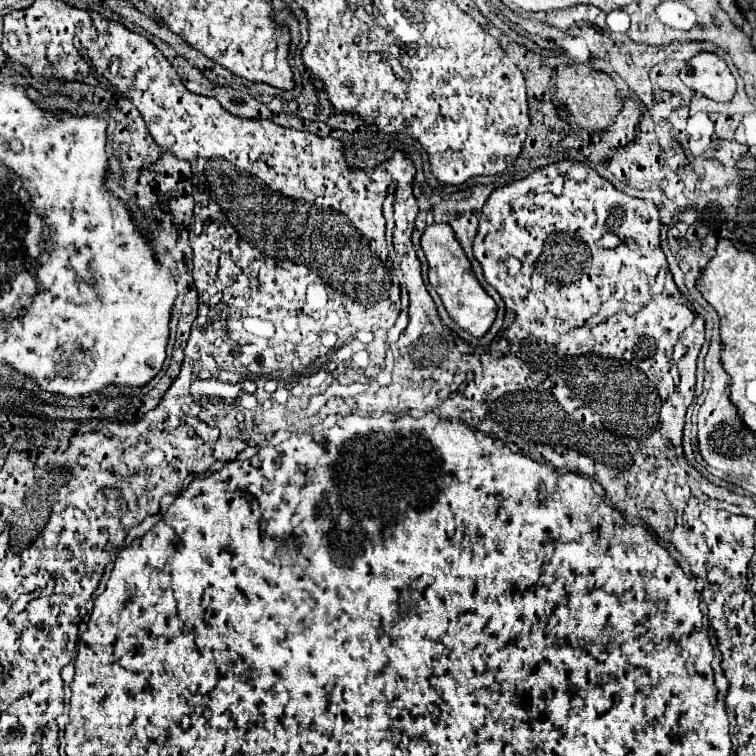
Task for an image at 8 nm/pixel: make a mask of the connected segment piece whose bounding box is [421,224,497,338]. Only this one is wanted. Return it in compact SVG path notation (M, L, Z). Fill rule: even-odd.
M449 224L427 226L427 230L421 236L421 248L429 262L429 282L441 296L443 306L447 308L449 316L455 320L455 324L459 324L471 336L475 336L475 338L485 336L495 320L497 304L477 282L477 278L471 270L471 262L467 260L463 248L459 246L451 226Z

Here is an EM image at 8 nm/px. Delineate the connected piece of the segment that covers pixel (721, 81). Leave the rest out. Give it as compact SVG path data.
M699 52L681 70L681 80L695 92L715 100L727 102L735 94L735 78L723 58L711 52Z

